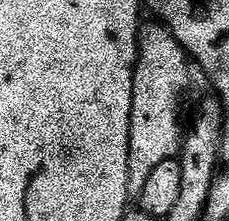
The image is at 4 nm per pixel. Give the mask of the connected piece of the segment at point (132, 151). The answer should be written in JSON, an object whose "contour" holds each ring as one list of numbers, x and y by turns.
{"contour":[[158,20,139,26,139,58,133,75,133,111,129,119,129,187,128,194,137,199,145,188,149,175,157,166,178,158,181,142,185,136,184,126,179,126,179,96,187,89,192,66,183,45,177,43,175,34]]}

